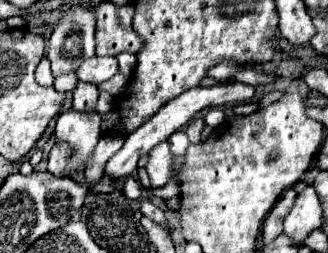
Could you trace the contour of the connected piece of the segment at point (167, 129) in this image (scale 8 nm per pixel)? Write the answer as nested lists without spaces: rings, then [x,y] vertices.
[[[237,81],[223,83],[223,85],[213,85],[213,87],[193,87],[185,93],[181,93],[179,97],[169,101],[163,109],[159,109],[159,113],[155,117],[151,117],[145,125],[141,125],[135,133],[131,133],[131,137],[125,139],[122,148],[114,157],[109,159],[109,163],[105,167],[105,173],[115,177],[115,179],[129,177],[131,173],[135,173],[137,161],[139,161],[141,155],[149,153],[155,145],[167,141],[175,131],[185,127],[195,117],[195,113],[199,113],[203,109],[209,109],[209,107],[227,107],[227,105],[235,105],[235,103],[249,103],[253,95],[255,95],[255,87],[245,85],[245,83],[237,83]]]

